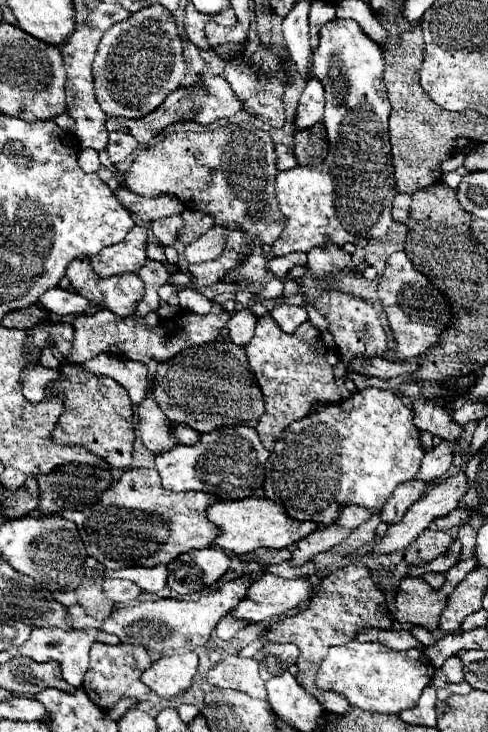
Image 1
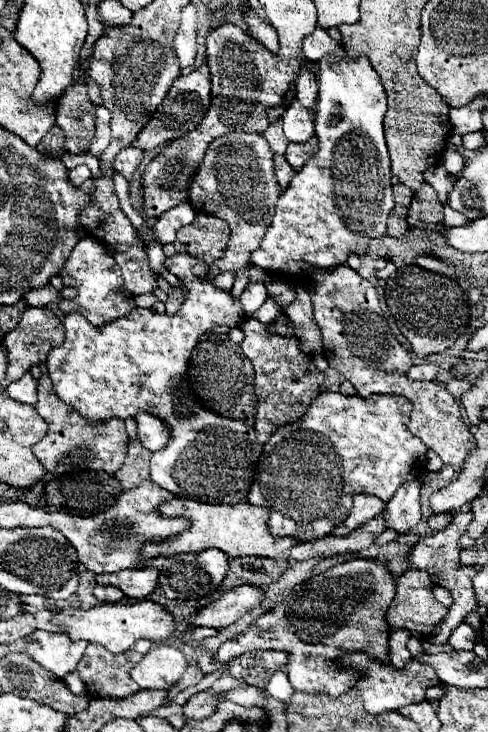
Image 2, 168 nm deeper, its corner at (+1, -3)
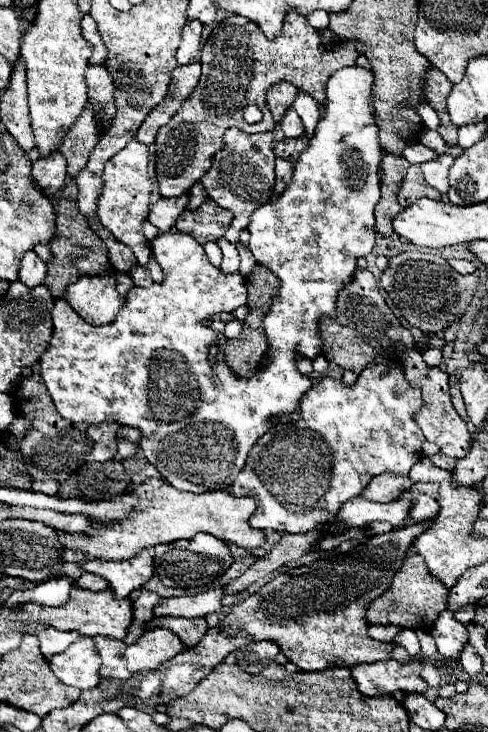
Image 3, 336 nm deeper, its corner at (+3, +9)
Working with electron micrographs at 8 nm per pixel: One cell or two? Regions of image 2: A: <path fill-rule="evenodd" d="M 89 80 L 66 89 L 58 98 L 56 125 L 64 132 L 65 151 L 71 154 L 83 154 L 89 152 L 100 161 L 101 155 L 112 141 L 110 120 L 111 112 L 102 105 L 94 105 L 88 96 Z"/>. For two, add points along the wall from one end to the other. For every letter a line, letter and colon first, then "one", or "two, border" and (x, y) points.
A: two, border (94, 105), (94, 130), (88, 145), (88, 151)

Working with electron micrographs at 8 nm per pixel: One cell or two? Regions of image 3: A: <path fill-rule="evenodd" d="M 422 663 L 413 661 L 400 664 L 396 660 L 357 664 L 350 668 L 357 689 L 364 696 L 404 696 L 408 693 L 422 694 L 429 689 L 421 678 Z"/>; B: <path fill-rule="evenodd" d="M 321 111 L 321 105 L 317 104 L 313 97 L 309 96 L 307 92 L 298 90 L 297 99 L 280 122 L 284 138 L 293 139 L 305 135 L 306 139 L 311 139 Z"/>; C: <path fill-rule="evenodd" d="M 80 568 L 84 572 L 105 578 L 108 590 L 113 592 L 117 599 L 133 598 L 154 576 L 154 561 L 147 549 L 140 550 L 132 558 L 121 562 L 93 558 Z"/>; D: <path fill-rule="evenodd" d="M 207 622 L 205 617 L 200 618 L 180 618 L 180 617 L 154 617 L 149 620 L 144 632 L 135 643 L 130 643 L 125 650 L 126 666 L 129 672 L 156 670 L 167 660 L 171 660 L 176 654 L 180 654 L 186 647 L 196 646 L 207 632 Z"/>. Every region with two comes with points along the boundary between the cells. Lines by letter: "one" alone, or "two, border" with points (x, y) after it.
A: one
B: two, border (292, 107), (302, 123), (304, 134)
C: one
D: two, border (146, 629), (167, 627), (186, 646)

